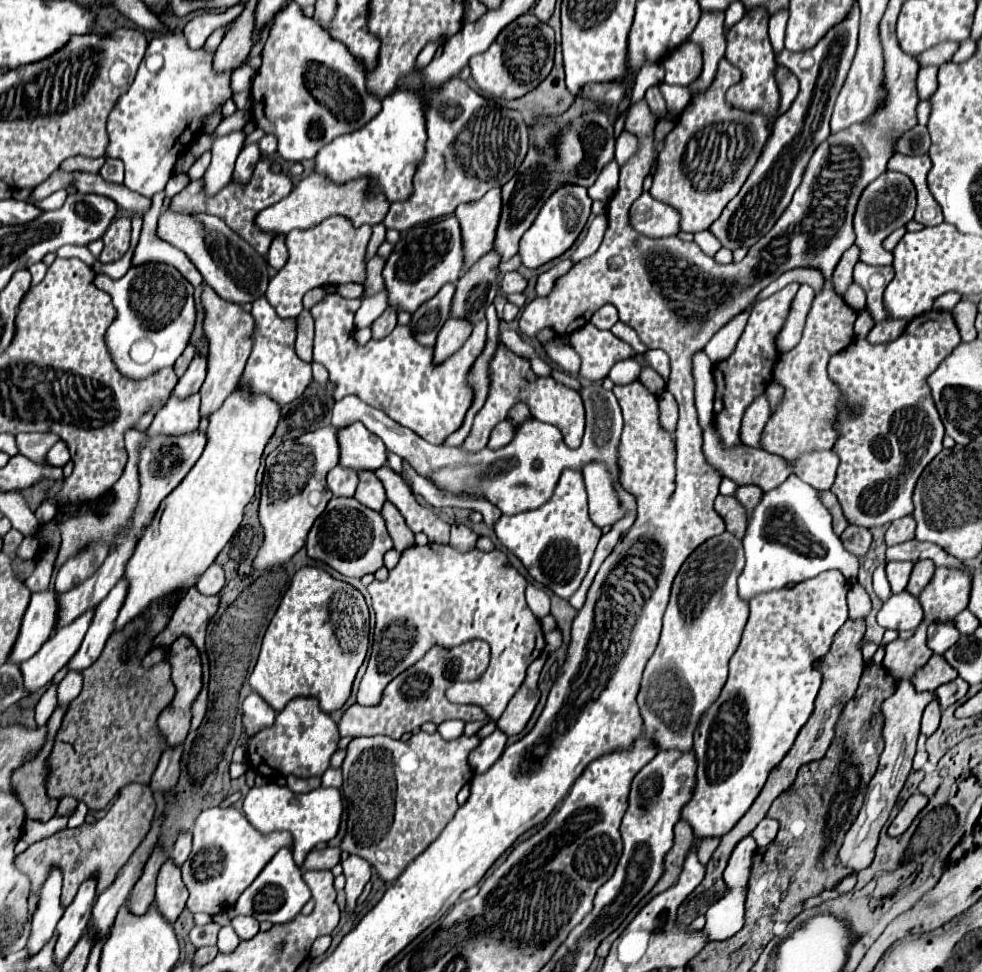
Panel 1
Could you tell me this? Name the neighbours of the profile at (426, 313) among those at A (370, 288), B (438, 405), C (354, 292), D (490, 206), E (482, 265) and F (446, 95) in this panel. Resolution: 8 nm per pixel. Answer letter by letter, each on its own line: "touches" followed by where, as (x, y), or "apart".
A: apart
B: touches (416, 339)
C: apart
D: apart
E: touches (451, 300)
F: apart

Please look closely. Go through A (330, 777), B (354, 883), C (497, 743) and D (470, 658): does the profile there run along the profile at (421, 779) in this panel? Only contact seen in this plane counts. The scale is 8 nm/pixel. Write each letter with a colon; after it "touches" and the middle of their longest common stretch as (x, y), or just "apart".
A: touches (342, 778)
B: touches (363, 859)
C: touches (469, 754)
D: touches (376, 735)

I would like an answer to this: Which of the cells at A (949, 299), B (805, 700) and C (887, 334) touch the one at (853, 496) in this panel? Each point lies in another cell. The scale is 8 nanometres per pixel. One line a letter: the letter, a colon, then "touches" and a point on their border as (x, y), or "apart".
A: touches (940, 311)
B: apart
C: touches (890, 341)

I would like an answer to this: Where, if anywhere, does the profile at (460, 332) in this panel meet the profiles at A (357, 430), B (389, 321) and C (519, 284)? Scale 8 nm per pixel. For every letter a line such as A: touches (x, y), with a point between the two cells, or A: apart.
A: apart
B: apart
C: apart

